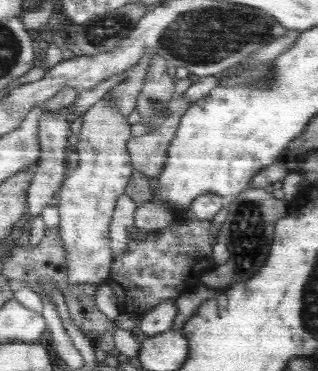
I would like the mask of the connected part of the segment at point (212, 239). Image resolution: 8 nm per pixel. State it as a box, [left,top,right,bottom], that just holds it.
[104,214,221,319]

